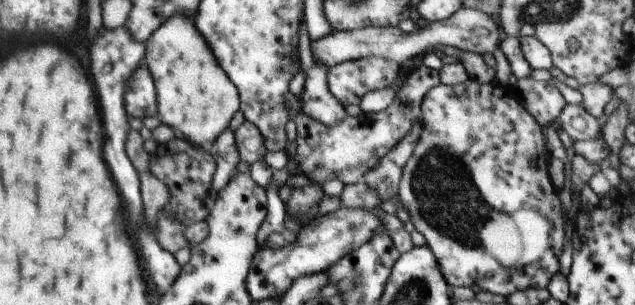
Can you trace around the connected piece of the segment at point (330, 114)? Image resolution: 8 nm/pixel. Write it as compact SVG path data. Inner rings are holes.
M312 65L304 72L305 78L301 91L295 96L298 113L326 127L338 125L347 114L326 85L325 69L317 69L315 65Z

